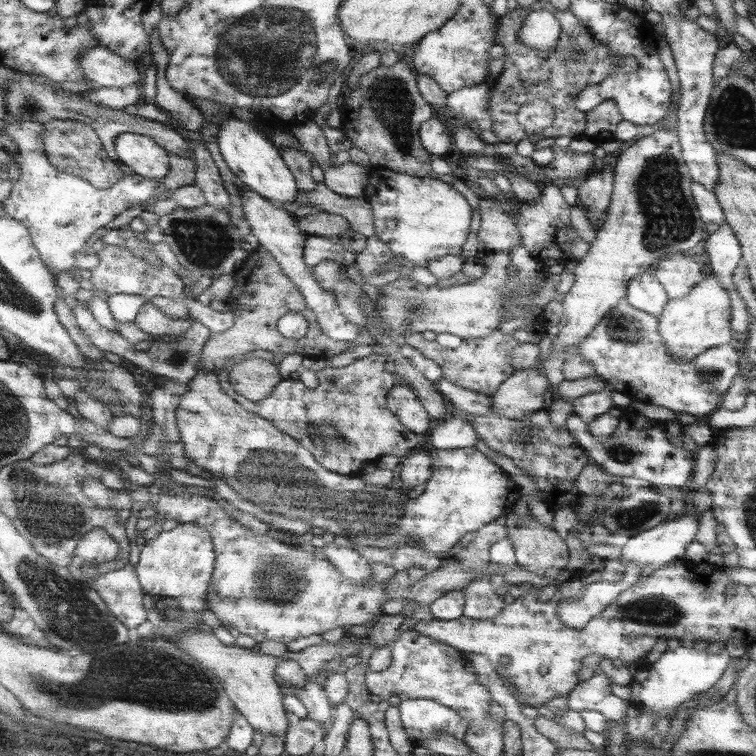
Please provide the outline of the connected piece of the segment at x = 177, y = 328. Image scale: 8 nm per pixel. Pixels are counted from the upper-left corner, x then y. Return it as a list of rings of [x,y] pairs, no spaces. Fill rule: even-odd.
[[[151,302],[141,306],[139,315],[134,323],[140,330],[157,338],[165,335],[185,335],[187,330],[194,324],[193,318],[185,321],[172,320],[169,316],[161,313]]]

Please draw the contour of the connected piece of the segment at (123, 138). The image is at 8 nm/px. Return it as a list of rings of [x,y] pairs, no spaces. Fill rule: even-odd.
[[[127,132],[115,139],[118,160],[137,175],[165,179],[171,170],[171,155],[165,147],[148,135]]]

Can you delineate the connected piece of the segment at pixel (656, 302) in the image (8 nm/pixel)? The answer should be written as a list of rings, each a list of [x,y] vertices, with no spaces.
[[[646,271],[628,281],[624,303],[633,309],[657,318],[667,302],[668,297],[664,289],[657,283],[651,271]]]

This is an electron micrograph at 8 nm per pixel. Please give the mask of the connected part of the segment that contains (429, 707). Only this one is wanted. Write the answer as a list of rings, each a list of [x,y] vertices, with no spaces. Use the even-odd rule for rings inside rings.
[[[405,699],[399,702],[397,713],[406,736],[416,743],[416,740],[426,740],[434,734],[447,734],[456,740],[463,740],[467,721],[459,717],[455,711],[441,703],[429,699]]]

